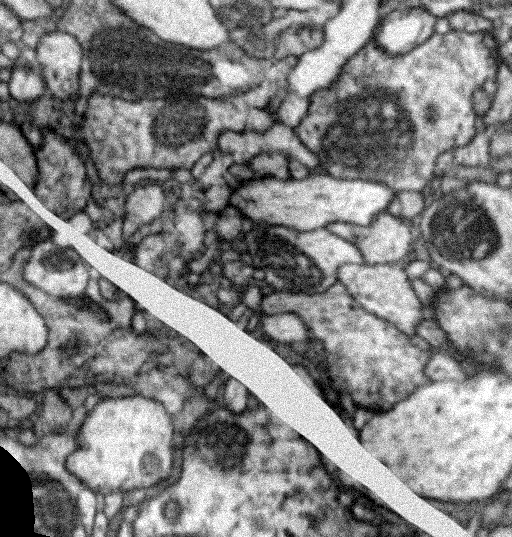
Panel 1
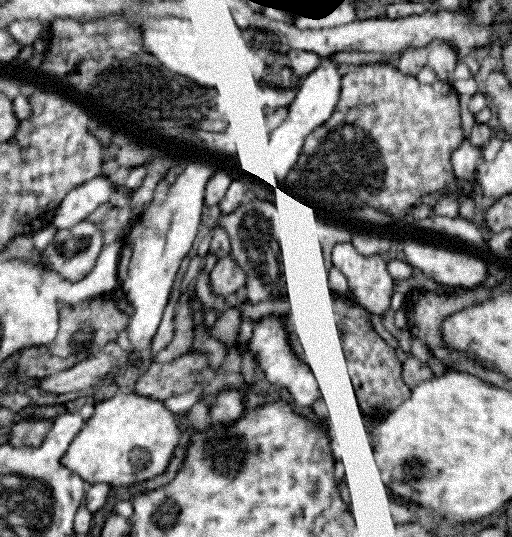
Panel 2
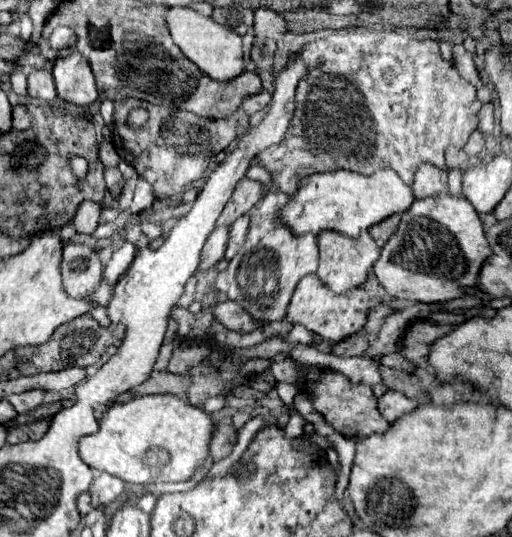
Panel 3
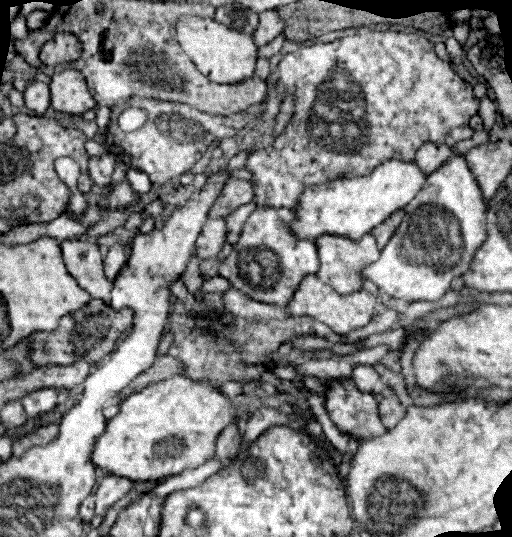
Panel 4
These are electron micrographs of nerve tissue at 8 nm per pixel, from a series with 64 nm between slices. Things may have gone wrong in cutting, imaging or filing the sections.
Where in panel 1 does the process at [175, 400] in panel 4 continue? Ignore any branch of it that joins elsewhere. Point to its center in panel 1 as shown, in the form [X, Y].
[125, 444]

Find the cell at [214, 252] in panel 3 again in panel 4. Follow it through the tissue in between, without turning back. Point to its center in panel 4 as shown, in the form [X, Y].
[212, 239]

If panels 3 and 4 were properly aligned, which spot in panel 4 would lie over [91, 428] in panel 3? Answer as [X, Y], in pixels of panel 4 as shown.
[98, 427]

